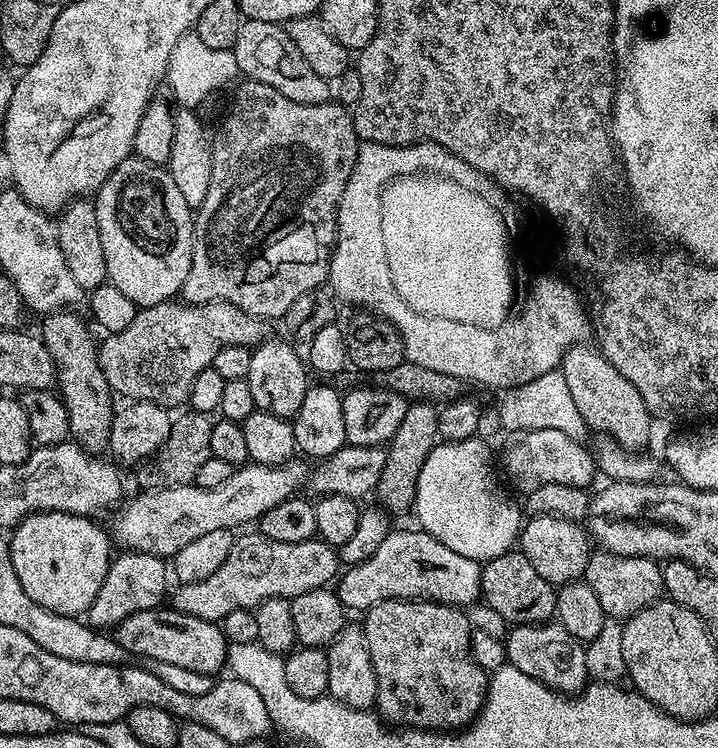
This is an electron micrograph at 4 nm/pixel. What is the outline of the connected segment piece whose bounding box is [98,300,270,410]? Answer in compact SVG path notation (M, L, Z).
M221 300L209 304L155 304L140 308L126 330L105 335L104 341L99 341L100 366L117 397L125 396L128 402L154 402L172 410L175 404L187 401L194 378L211 368L214 354L231 344L253 349L269 339L268 328L269 321L261 316L246 314Z

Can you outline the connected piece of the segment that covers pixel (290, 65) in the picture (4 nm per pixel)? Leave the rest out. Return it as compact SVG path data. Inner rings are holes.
M245 19L238 30L238 38L232 47L234 58L238 62L241 73L249 80L257 80L266 86L274 86L278 94L286 94L290 102L303 104L327 104L333 99L333 85L322 74L317 74L310 62L302 58L298 46L290 42L290 34L283 24Z

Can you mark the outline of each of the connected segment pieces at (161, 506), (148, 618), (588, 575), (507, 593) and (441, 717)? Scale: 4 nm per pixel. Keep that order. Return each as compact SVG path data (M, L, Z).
M300 458L287 460L278 466L249 462L237 467L230 478L222 482L222 486L200 488L193 482L173 488L141 491L141 496L134 497L115 513L117 516L110 527L111 539L129 552L149 552L171 558L178 550L182 550L182 546L190 546L194 538L202 538L202 534L223 528L239 530L251 520L252 523L260 521L262 514L266 514L266 510L274 510L278 502L286 502L291 496L297 495L310 476L310 468L303 462Z
M159 607L130 614L130 618L116 625L116 641L124 647L129 657L171 662L174 666L183 666L185 670L195 670L198 674L215 677L216 671L228 663L229 643L224 636L223 627L215 620L194 618L175 610L164 611L163 607Z
M596 550L589 555L582 578L590 590L594 590L598 602L602 602L605 617L612 619L613 616L619 622L627 621L629 616L638 614L665 595L664 569L648 556L619 556Z
M519 550L487 561L481 567L480 577L480 595L483 603L498 610L509 625L543 624L555 617L556 588L550 582L546 582L546 578L539 576L538 570L534 570L534 565Z
M387 600L378 606L367 609L363 613L362 627L366 634L366 642L370 646L370 662L374 662L374 674L378 678L378 694L376 695L375 711L381 720L392 726L403 726L405 728L427 728L438 732L459 730L467 728L476 715L480 713L480 707L488 693L489 673L484 673L484 668L472 657L472 637L474 631L468 624L466 611L463 607L454 604L435 604L433 600Z

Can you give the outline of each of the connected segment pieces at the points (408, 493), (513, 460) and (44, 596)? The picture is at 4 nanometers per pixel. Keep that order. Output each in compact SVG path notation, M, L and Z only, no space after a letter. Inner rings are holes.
M427 402L409 403L406 418L402 418L402 426L394 434L394 438L386 445L386 467L382 470L382 478L378 482L374 493L375 499L380 500L389 513L404 512L416 503L416 487L418 474L422 474L422 462L430 454L430 450L438 443L438 408L435 404Z
M522 430L521 432L509 432L507 433L506 439L508 439L508 441L504 444L504 468L502 464L503 475L505 477L508 475L518 487L524 488L523 491L525 493L534 491L538 486L550 486L551 484L561 484L562 486L574 486L575 488L587 489L589 487L588 483L594 478L597 479L598 469L596 467L595 455L593 455L589 449L587 452L587 450L583 448L585 445L581 443L581 441L570 438L569 435L564 434L559 430Z
M36 512L11 529L8 549L12 569L18 574L18 582L22 582L22 590L26 590L38 606L59 616L80 618L87 613L94 598L98 598L108 565L114 559L114 544L109 533L105 529L103 532L94 521L92 516L76 516L73 512Z

